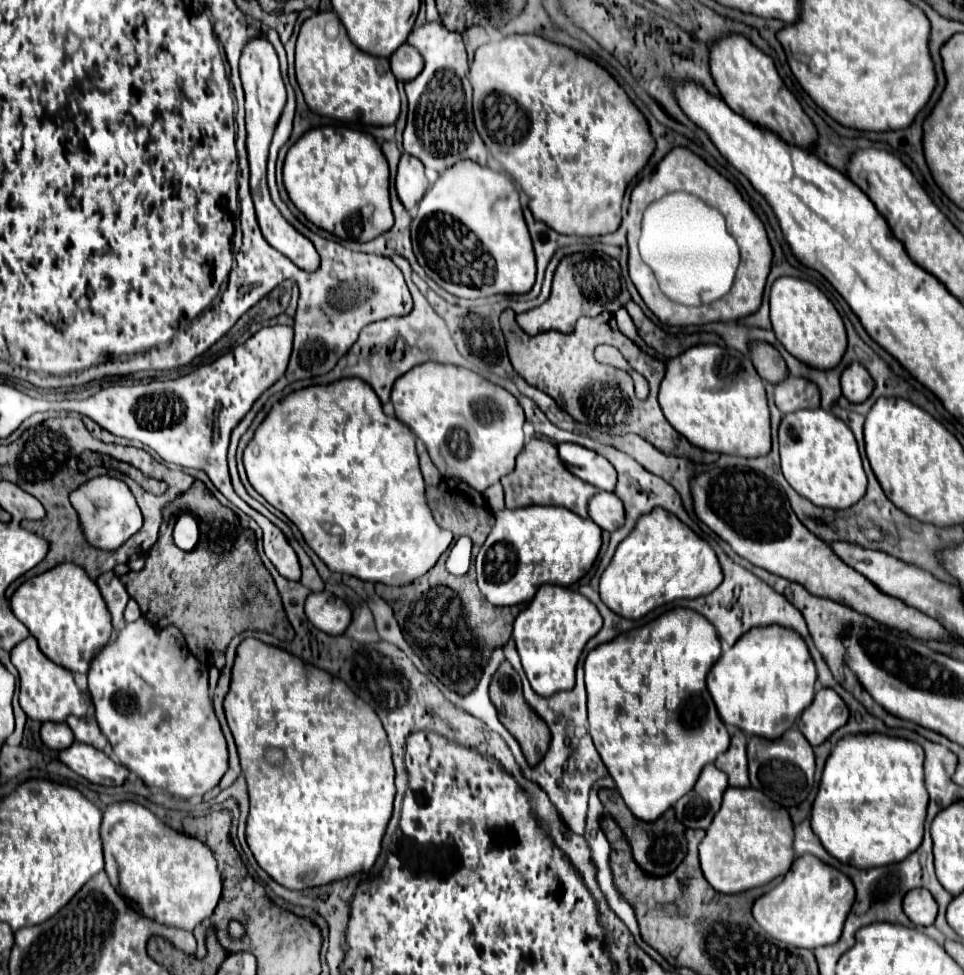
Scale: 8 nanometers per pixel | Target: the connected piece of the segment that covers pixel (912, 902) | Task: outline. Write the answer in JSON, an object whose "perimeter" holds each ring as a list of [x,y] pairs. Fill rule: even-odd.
{"perimeter":[[[916,888],[904,896],[904,912],[914,924],[930,926],[936,920],[938,904],[926,888]]]}

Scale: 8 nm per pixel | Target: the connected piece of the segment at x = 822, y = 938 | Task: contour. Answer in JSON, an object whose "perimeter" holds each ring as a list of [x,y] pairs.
{"perimeter":[[[812,854],[798,856],[784,876],[784,880],[772,888],[768,894],[760,896],[754,902],[752,914],[754,920],[776,940],[798,948],[820,948],[834,944],[840,934],[844,920],[854,904],[854,884],[840,870],[824,864],[820,858]]]}

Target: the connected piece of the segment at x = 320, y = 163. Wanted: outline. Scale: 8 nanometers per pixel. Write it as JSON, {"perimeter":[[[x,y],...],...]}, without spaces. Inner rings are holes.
{"perimeter":[[[352,128],[308,130],[286,154],[284,186],[294,206],[318,228],[356,242],[370,242],[394,224],[390,210],[390,170],[374,136]]]}

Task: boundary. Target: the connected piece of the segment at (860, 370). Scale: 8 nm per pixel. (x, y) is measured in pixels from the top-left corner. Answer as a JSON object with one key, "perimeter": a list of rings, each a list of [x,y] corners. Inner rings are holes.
{"perimeter":[[[858,362],[850,364],[844,372],[842,372],[842,394],[850,400],[850,402],[864,402],[874,388],[874,380],[868,374],[868,370],[864,366],[860,366]]]}

